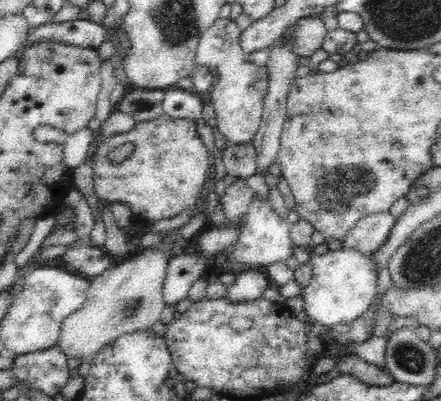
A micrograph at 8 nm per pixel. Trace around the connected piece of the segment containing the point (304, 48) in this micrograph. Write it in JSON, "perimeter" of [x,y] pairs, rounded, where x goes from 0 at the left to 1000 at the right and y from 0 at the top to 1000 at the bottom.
{"perimeter":[[[698,40],[680,45],[671,60],[653,67],[646,85],[626,105],[660,105],[667,132],[676,140],[703,142],[732,120],[741,85],[735,50]]]}

